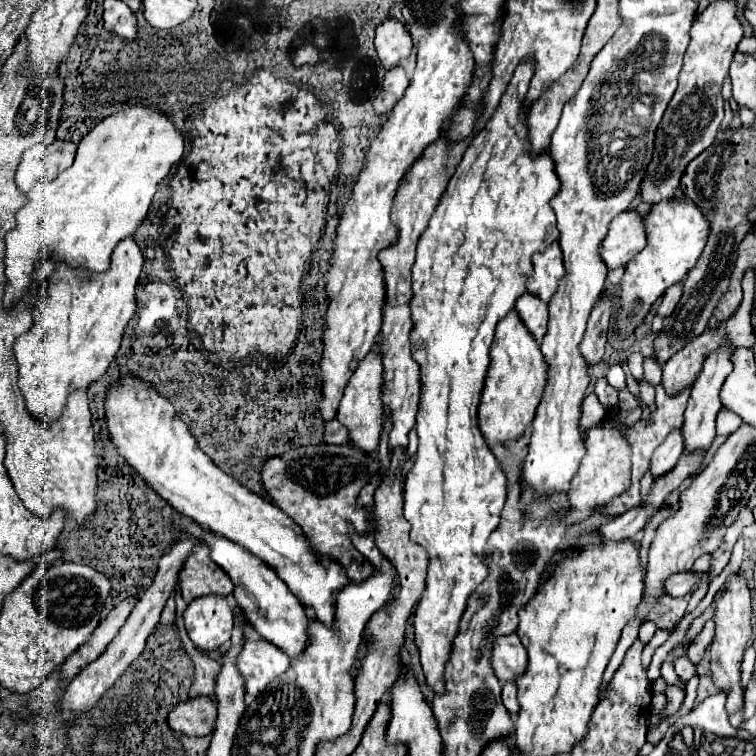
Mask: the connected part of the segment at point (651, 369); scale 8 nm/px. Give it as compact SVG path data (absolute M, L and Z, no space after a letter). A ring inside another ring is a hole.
M648 358L644 362L644 378L642 378L642 382L648 382L650 386L656 386L660 382L660 376L662 376L660 364L656 364L656 360Z

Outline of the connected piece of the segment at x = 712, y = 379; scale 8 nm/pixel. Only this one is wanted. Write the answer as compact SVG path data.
M722 348L720 352L714 352L714 356L708 356L708 360L704 362L704 368L696 380L696 384L692 386L690 398L688 398L688 408L684 412L684 424L682 424L682 436L684 436L684 452L706 452L716 436L716 428L714 428L714 420L718 410L722 408L720 404L720 388L728 376L728 372L732 370L732 364L728 364L728 356L732 354L732 348Z

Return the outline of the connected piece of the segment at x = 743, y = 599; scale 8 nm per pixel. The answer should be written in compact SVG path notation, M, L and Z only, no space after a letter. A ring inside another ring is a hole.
M742 570L732 572L724 586L722 586L722 596L714 602L714 624L716 624L716 634L710 644L710 670L712 670L712 680L718 688L728 688L726 700L726 711L729 715L739 711L744 706L743 690L740 688L740 664L742 656L746 650L746 644L752 634L752 592L746 584L746 578Z

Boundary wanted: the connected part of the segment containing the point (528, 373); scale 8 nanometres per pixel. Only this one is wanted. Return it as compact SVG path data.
M510 310L496 326L494 342L490 346L490 368L478 406L478 424L488 444L518 440L524 434L540 404L546 386L546 372L548 366L544 366L534 336L522 324L518 312Z

